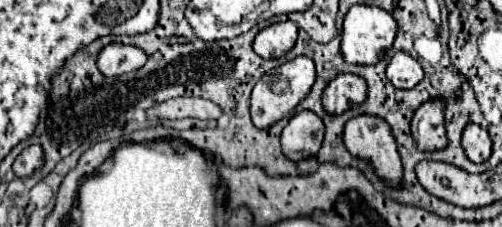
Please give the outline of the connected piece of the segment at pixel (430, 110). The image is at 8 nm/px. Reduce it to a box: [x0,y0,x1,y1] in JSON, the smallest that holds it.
[411,99,447,151]

